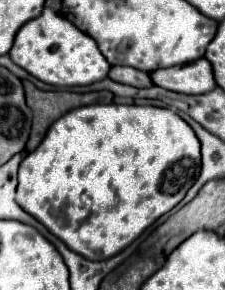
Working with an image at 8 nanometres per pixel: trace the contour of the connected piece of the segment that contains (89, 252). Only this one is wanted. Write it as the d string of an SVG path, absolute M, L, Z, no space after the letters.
M123 104L81 106L53 122L37 150L23 158L19 166L17 204L79 256L89 260L111 258L183 200L199 176L199 148L191 126L171 108Z

